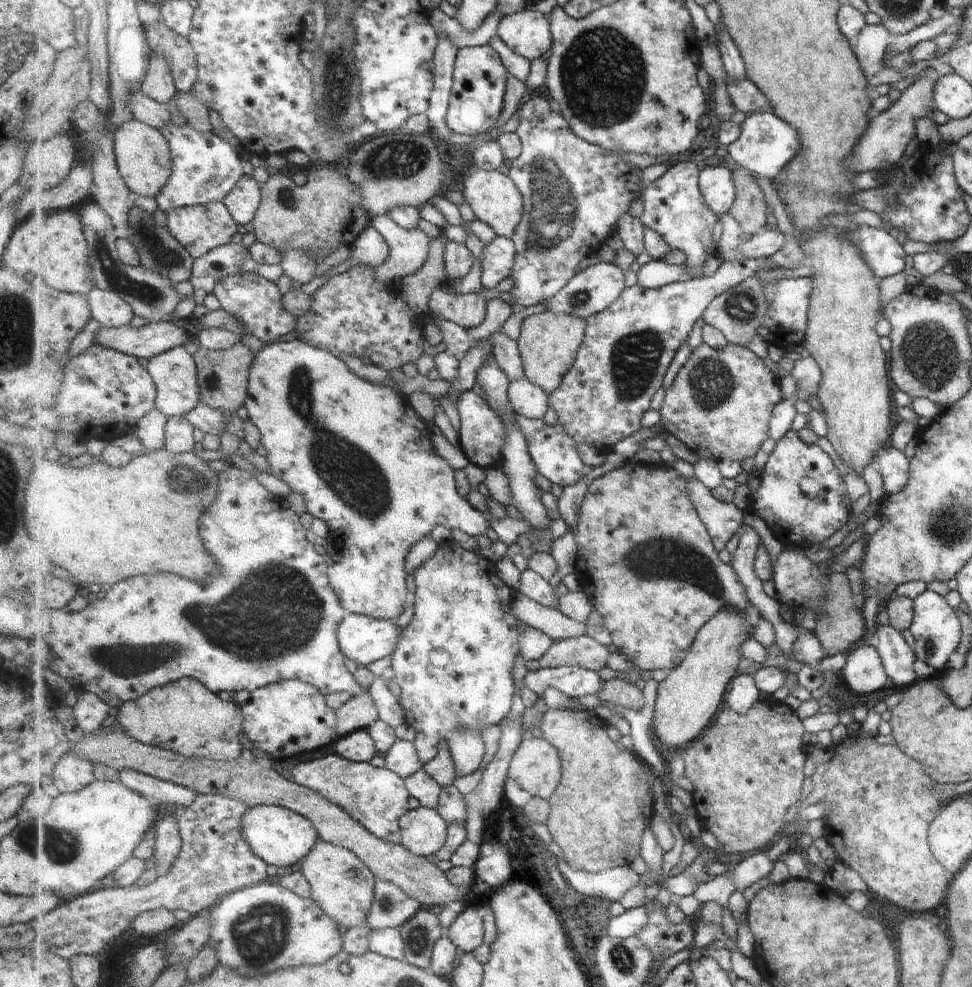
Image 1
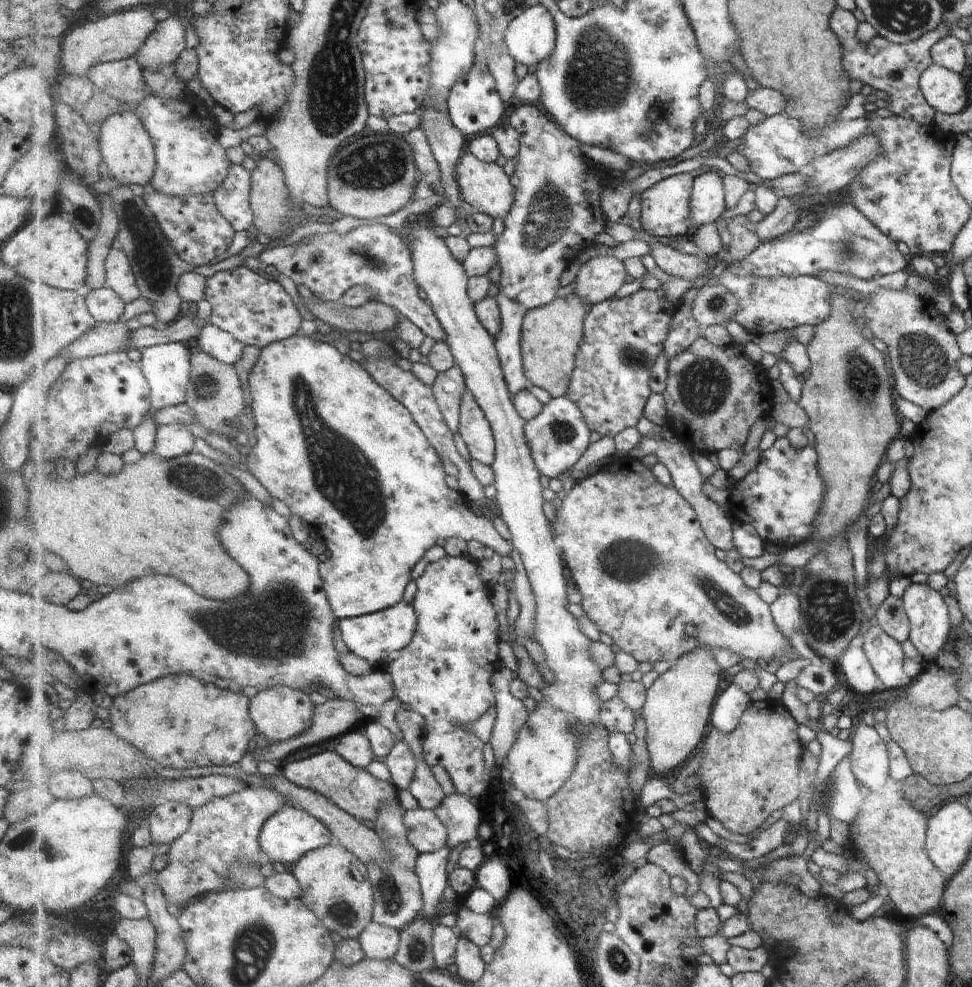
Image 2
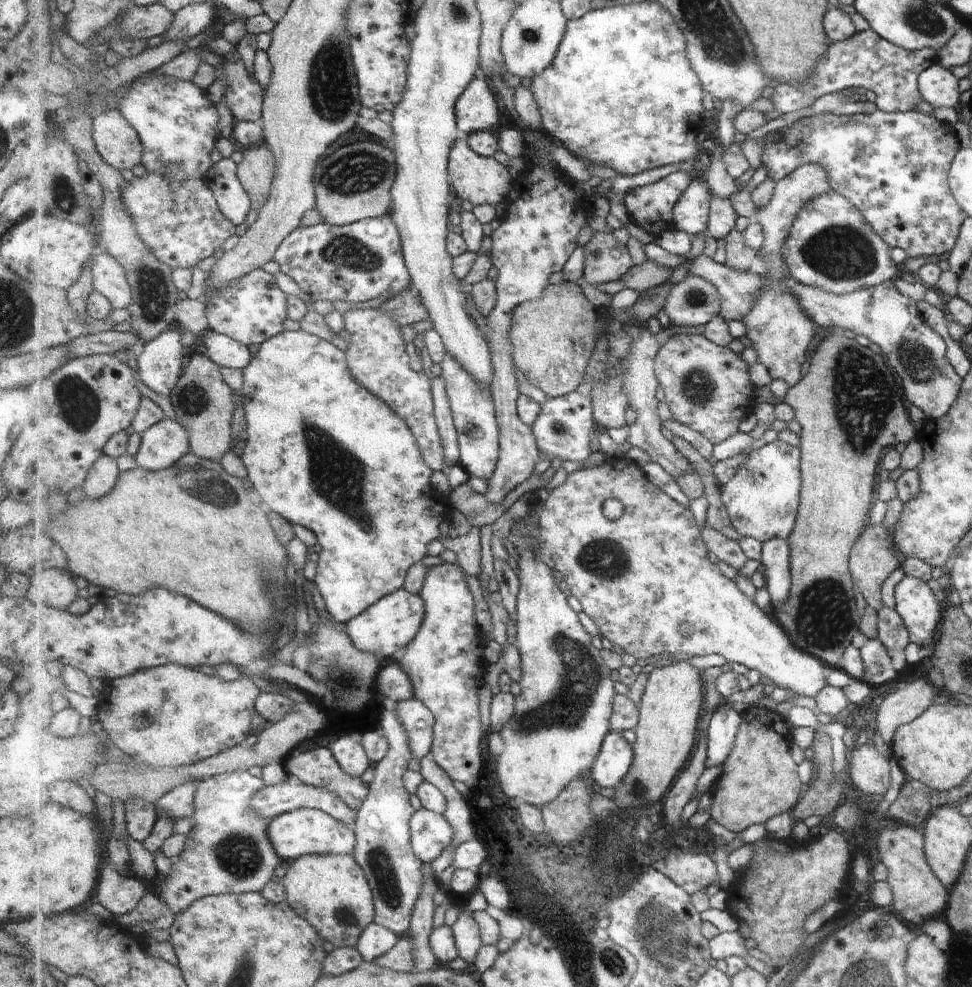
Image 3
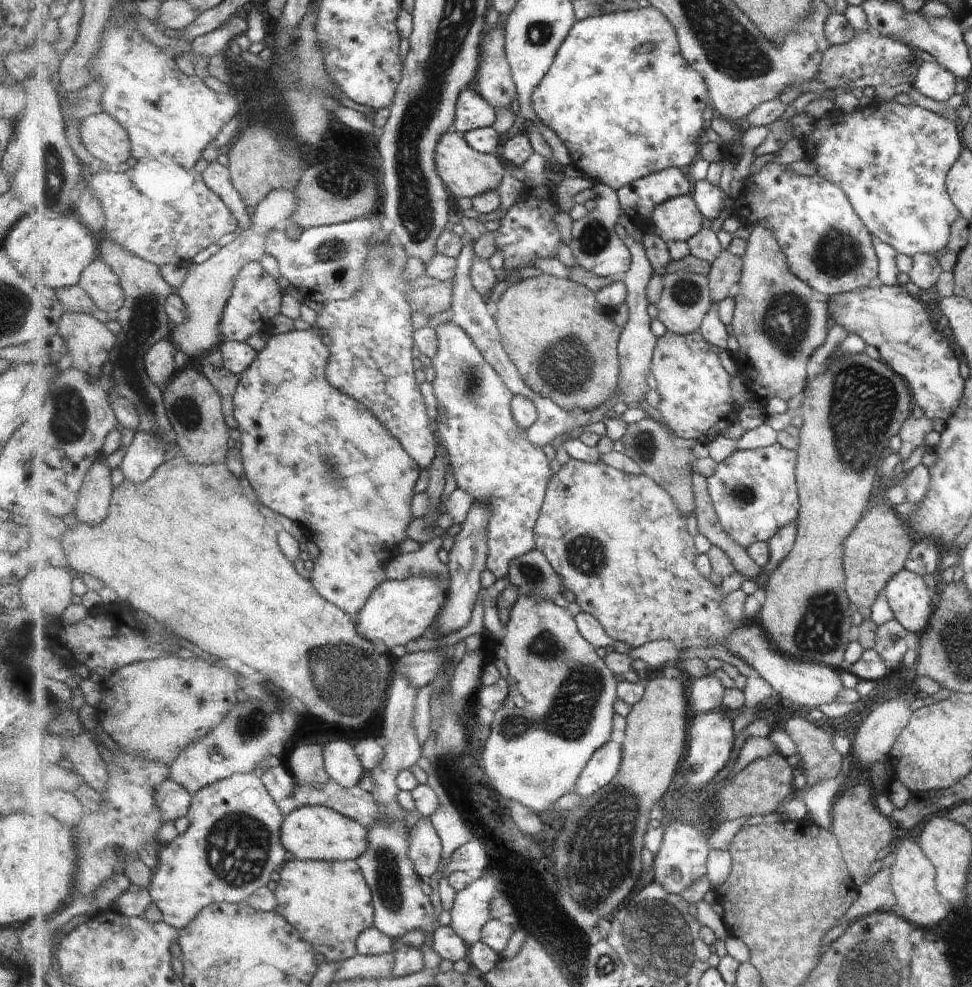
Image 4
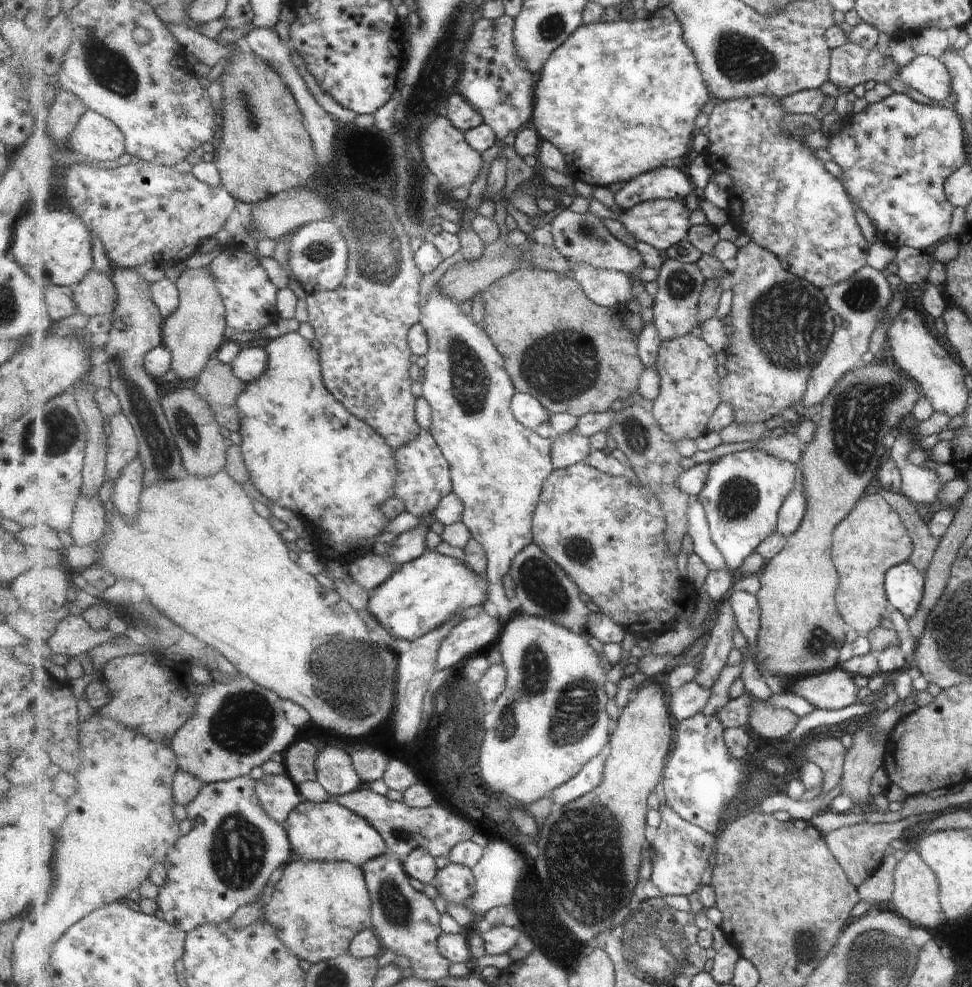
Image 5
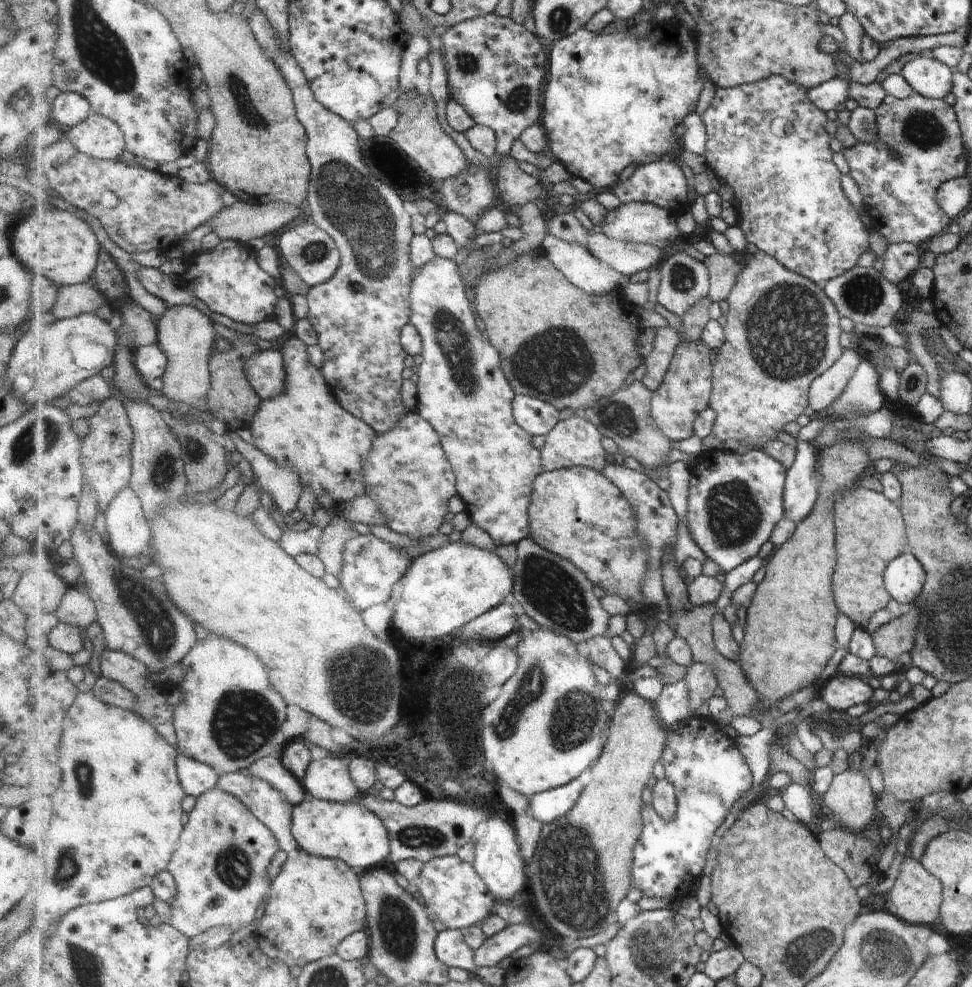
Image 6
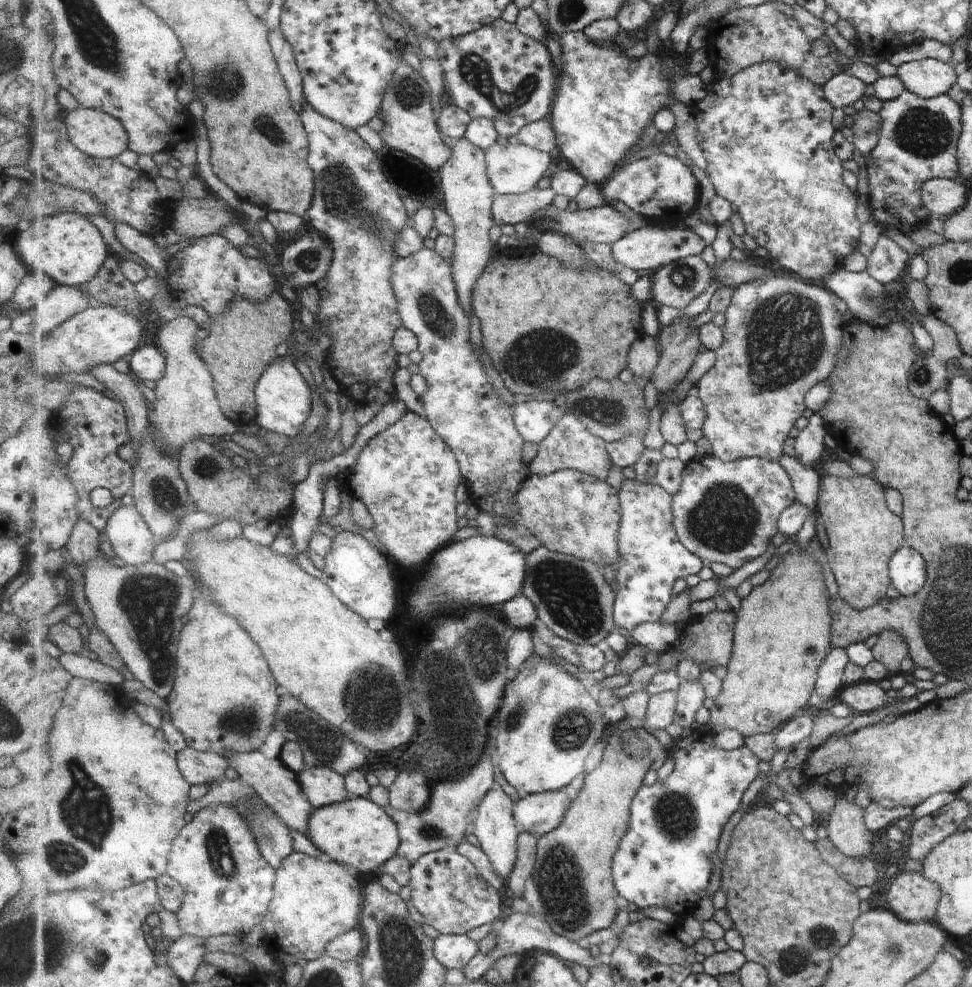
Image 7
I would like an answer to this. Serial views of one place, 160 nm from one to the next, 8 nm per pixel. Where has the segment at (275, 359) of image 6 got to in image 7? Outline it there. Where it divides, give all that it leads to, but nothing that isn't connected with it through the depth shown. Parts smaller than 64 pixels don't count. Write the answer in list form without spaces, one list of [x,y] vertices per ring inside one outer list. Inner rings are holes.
[[[282,356],[273,361],[262,374],[256,386],[258,417],[255,424],[269,432],[296,437],[311,414],[311,388],[297,370],[292,356]]]

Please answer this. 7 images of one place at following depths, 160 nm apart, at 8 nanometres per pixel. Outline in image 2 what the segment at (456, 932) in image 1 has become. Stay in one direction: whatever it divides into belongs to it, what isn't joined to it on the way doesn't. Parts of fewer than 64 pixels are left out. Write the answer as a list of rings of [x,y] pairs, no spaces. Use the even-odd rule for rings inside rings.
[[[466,906],[456,909],[458,923],[455,926],[455,932],[458,936],[463,934],[469,940],[473,940],[479,947],[485,947],[491,944],[493,930],[495,930],[495,920],[488,912],[477,913]]]

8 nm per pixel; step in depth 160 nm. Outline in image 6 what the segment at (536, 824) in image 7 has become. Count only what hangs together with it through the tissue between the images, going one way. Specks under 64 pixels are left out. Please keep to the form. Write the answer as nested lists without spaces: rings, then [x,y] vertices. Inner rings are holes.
[[[575,779],[565,786],[530,797],[530,813],[543,824],[554,823],[573,810],[585,786]]]

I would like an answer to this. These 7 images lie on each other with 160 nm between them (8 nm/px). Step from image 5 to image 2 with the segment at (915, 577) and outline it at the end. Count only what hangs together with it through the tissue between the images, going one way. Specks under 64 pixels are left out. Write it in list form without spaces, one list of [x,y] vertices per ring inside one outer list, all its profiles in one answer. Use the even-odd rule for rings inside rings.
[[[910,583],[905,588],[900,600],[901,608],[903,608],[903,612],[907,616],[907,622],[909,622],[908,640],[917,651],[917,657],[923,660],[925,666],[933,667],[937,653],[943,650],[942,647],[949,640],[952,628],[942,597],[925,583]]]

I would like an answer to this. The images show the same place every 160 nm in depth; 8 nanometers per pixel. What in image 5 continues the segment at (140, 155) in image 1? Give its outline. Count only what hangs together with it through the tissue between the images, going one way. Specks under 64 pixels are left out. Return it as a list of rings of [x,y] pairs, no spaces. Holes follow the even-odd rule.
[[[89,110],[70,134],[66,150],[95,160],[116,161],[127,152],[126,143],[124,132],[109,117]]]

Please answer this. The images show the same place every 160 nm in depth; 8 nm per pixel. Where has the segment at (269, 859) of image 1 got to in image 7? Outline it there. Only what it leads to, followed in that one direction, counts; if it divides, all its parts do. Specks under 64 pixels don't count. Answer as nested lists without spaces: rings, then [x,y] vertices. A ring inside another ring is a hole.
[[[354,797],[342,803],[335,803],[315,809],[308,822],[305,834],[327,858],[347,865],[363,876],[381,870],[396,856],[400,847],[400,832],[397,823],[385,812],[384,807],[367,797]]]

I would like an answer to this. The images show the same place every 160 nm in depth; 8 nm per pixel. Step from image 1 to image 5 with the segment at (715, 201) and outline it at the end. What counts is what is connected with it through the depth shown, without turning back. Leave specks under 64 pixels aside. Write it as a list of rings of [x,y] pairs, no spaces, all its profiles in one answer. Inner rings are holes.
[[[657,199],[623,211],[619,220],[636,239],[650,244],[659,251],[666,251],[673,245],[687,240],[692,228],[689,218],[691,218],[691,210],[685,206],[684,201]]]

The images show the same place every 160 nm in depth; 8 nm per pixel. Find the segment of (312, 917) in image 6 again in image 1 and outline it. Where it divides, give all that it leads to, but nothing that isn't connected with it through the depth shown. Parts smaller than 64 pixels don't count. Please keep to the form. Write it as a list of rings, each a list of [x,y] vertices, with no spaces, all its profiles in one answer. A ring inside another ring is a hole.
[[[319,840],[297,869],[311,883],[314,890],[312,898],[339,924],[350,924],[351,928],[366,921],[378,879],[360,856],[348,848]]]

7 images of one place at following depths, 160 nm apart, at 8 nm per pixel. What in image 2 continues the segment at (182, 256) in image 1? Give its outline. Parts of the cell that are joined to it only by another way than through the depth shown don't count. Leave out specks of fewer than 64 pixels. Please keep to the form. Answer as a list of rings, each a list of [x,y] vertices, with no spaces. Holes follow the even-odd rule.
[[[113,177],[113,180],[118,185],[108,193],[107,198],[115,204],[115,214],[119,218],[119,234],[115,243],[127,254],[141,295],[151,302],[152,312],[159,316],[159,324],[170,325],[180,317],[182,299],[177,292],[179,280],[185,272],[197,270],[197,266],[179,258],[143,197],[135,196],[129,186],[121,184],[117,178]]]

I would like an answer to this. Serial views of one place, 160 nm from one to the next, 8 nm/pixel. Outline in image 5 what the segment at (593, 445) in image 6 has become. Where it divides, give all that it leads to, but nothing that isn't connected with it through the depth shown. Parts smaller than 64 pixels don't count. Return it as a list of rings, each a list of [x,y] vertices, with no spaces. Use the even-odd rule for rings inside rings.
[[[578,428],[570,429],[560,435],[554,434],[549,438],[553,440],[551,462],[553,468],[564,469],[587,460],[592,446],[590,437],[583,436]]]

